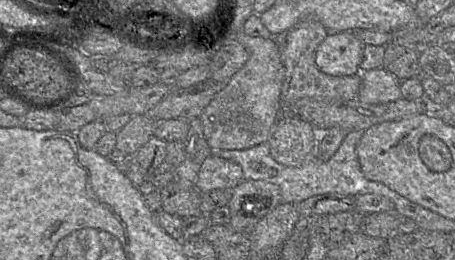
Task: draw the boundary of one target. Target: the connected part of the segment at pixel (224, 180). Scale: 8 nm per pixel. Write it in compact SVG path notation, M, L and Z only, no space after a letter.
M211 154L200 165L196 189L200 193L205 193L234 188L242 180L243 171L239 164Z

